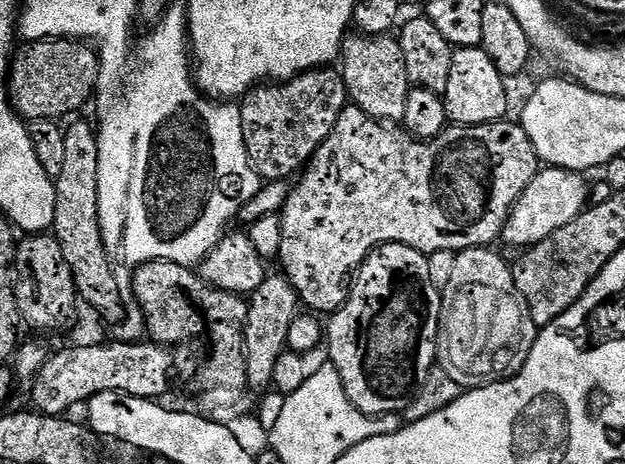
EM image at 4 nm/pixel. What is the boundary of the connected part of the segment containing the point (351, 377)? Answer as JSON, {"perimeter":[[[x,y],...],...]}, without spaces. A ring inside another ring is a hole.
{"perimeter":[[[388,244],[387,246],[377,246],[373,252],[366,257],[366,262],[358,269],[356,277],[353,279],[350,294],[346,298],[346,303],[340,309],[329,315],[328,325],[324,330],[324,342],[330,345],[329,365],[336,368],[340,374],[340,380],[344,384],[344,392],[348,392],[348,400],[360,412],[365,414],[402,414],[406,410],[415,396],[424,388],[425,381],[429,378],[438,361],[438,325],[442,315],[442,292],[432,284],[432,275],[428,273],[428,257],[421,254],[416,248],[408,248],[404,244]]]}

